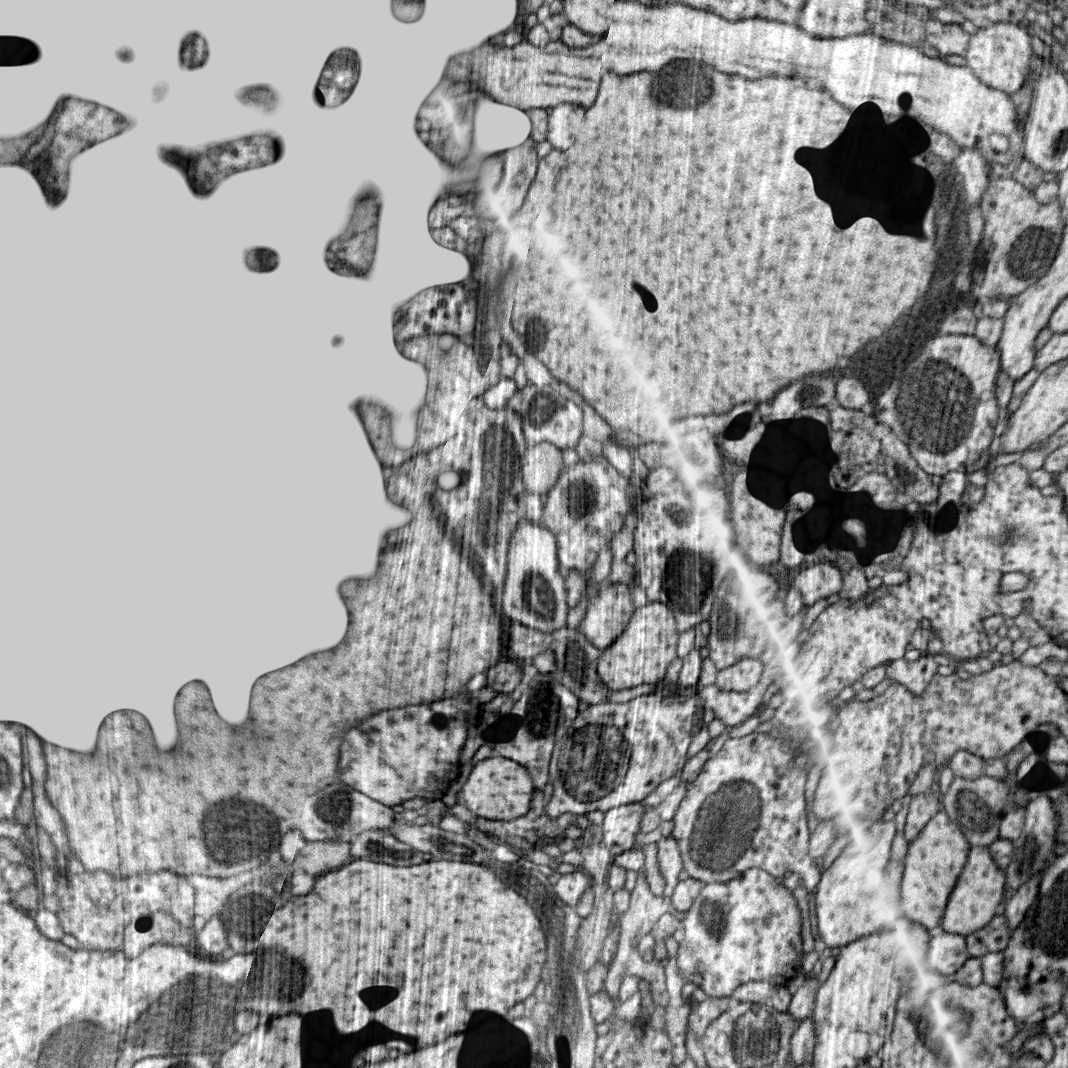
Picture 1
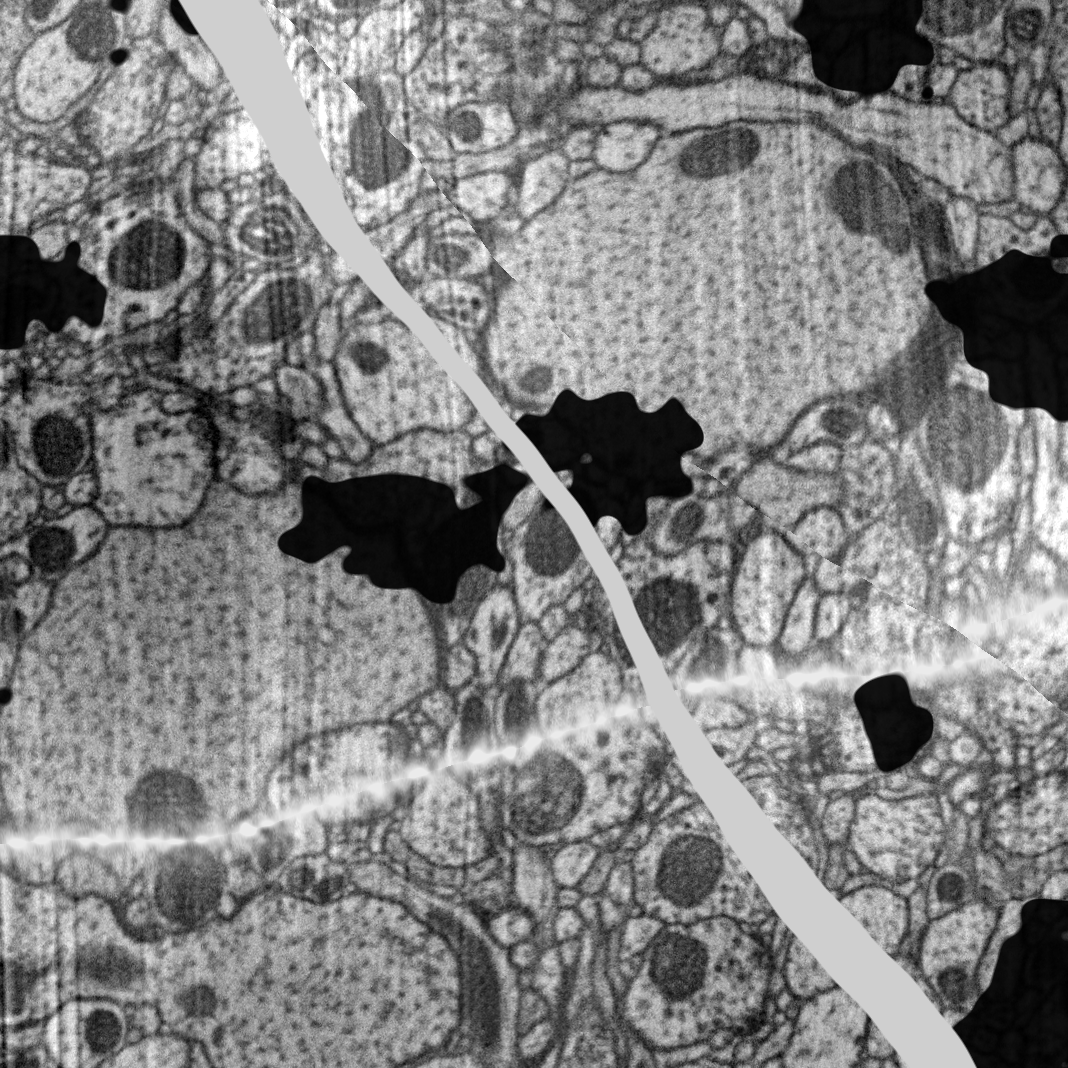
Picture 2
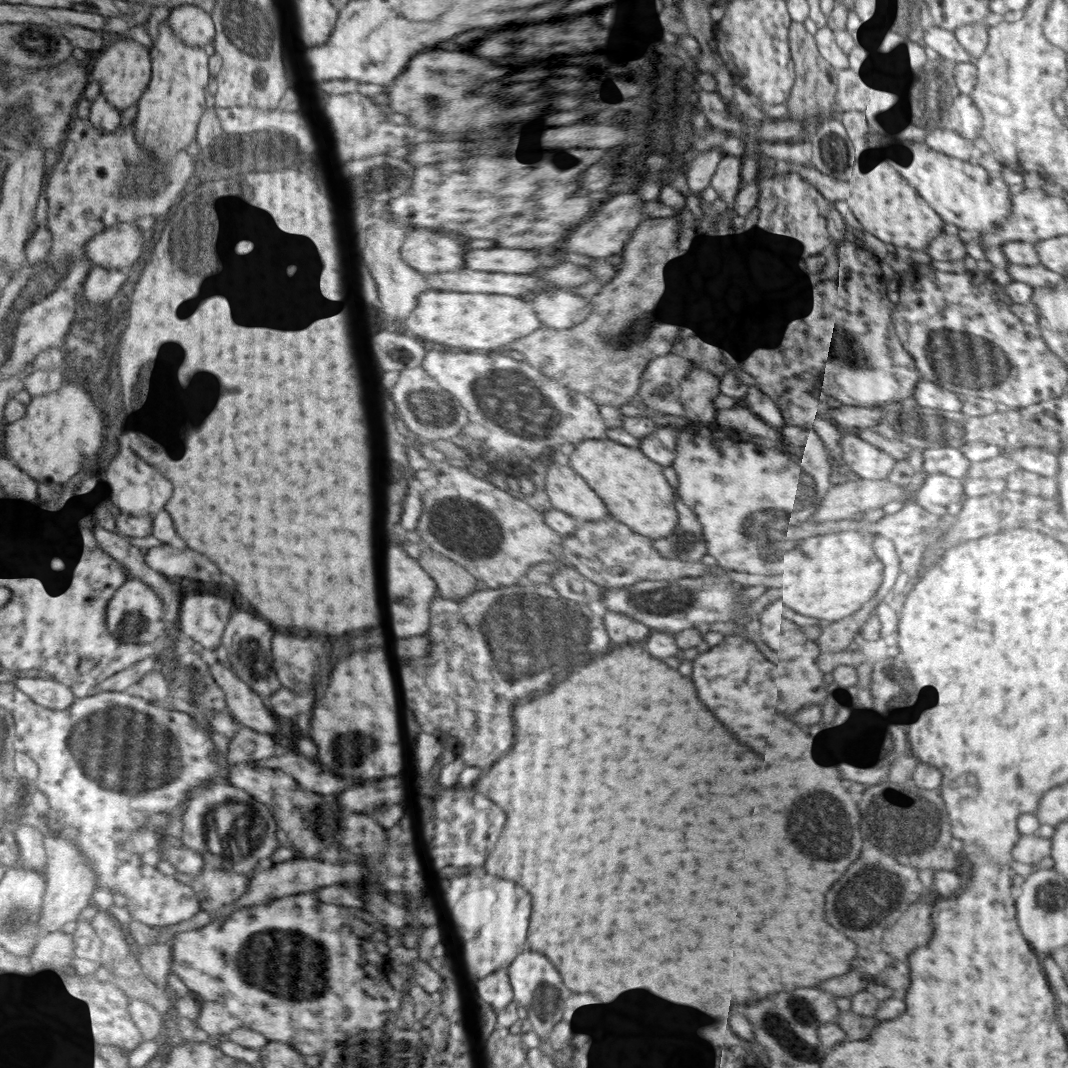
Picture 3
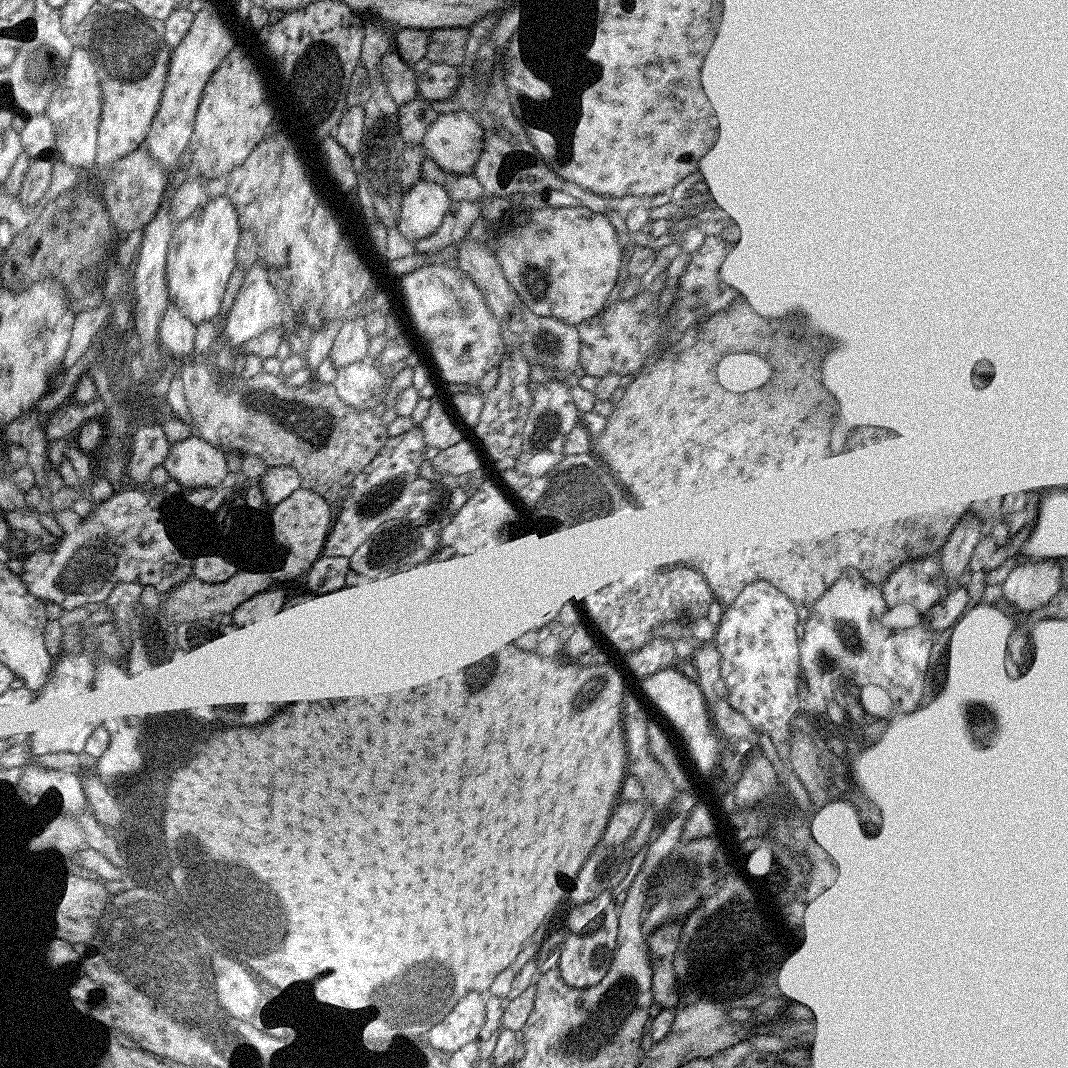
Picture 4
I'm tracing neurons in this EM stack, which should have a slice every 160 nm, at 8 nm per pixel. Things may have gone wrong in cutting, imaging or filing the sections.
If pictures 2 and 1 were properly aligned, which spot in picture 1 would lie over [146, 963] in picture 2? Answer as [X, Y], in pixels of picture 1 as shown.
[226, 996]

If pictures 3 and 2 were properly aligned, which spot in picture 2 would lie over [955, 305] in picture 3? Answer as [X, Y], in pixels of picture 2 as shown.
[735, 979]

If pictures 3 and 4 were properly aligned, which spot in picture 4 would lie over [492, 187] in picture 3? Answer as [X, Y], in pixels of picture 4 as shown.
[161, 540]

